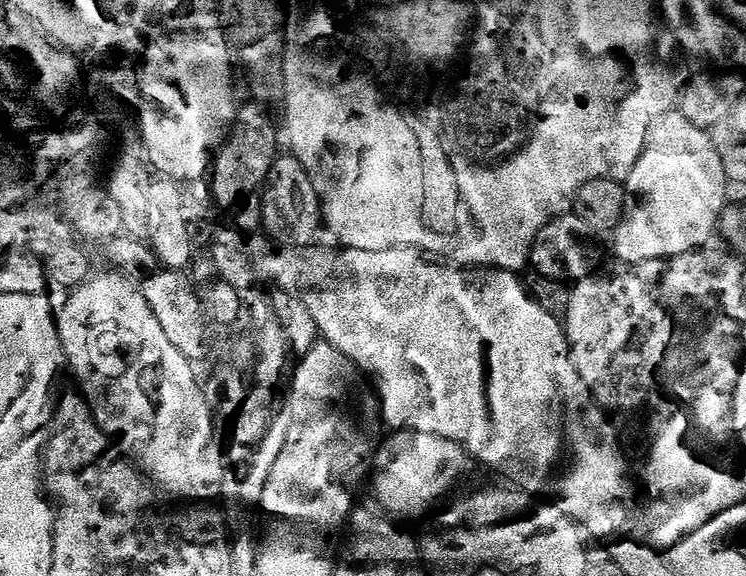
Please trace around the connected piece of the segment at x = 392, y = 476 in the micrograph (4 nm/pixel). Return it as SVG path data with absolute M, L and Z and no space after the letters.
M392 430L376 448L376 457L370 469L370 484L372 480L375 503L387 515L401 521L416 520L426 515L455 484L462 483L471 468L474 468L472 457L462 444L455 444L450 438Z

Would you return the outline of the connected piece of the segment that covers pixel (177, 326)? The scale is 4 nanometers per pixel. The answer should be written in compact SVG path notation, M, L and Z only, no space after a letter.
M163 266L155 270L157 272L152 272L149 276L138 280L142 298L146 300L146 306L150 306L155 320L162 325L162 331L165 332L167 340L185 358L199 362L204 356L204 322L206 323L206 308L202 303L201 293L199 296L195 292L196 288L187 271Z

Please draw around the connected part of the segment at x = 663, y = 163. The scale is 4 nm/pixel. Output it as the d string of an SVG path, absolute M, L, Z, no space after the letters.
M669 114L653 122L646 134L642 154L622 182L624 185L624 216L611 233L612 252L621 264L637 264L647 260L668 260L678 254L695 252L705 247L717 231L720 216L729 199L730 185L722 170L718 150L714 150L711 135L698 127L692 127L686 118Z

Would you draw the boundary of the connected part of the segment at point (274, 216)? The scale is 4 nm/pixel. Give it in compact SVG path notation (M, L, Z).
M290 154L277 155L266 174L259 198L262 202L262 228L269 240L280 246L306 246L317 239L316 231L322 228L320 203L318 194L314 194L314 182L310 182L302 162Z

